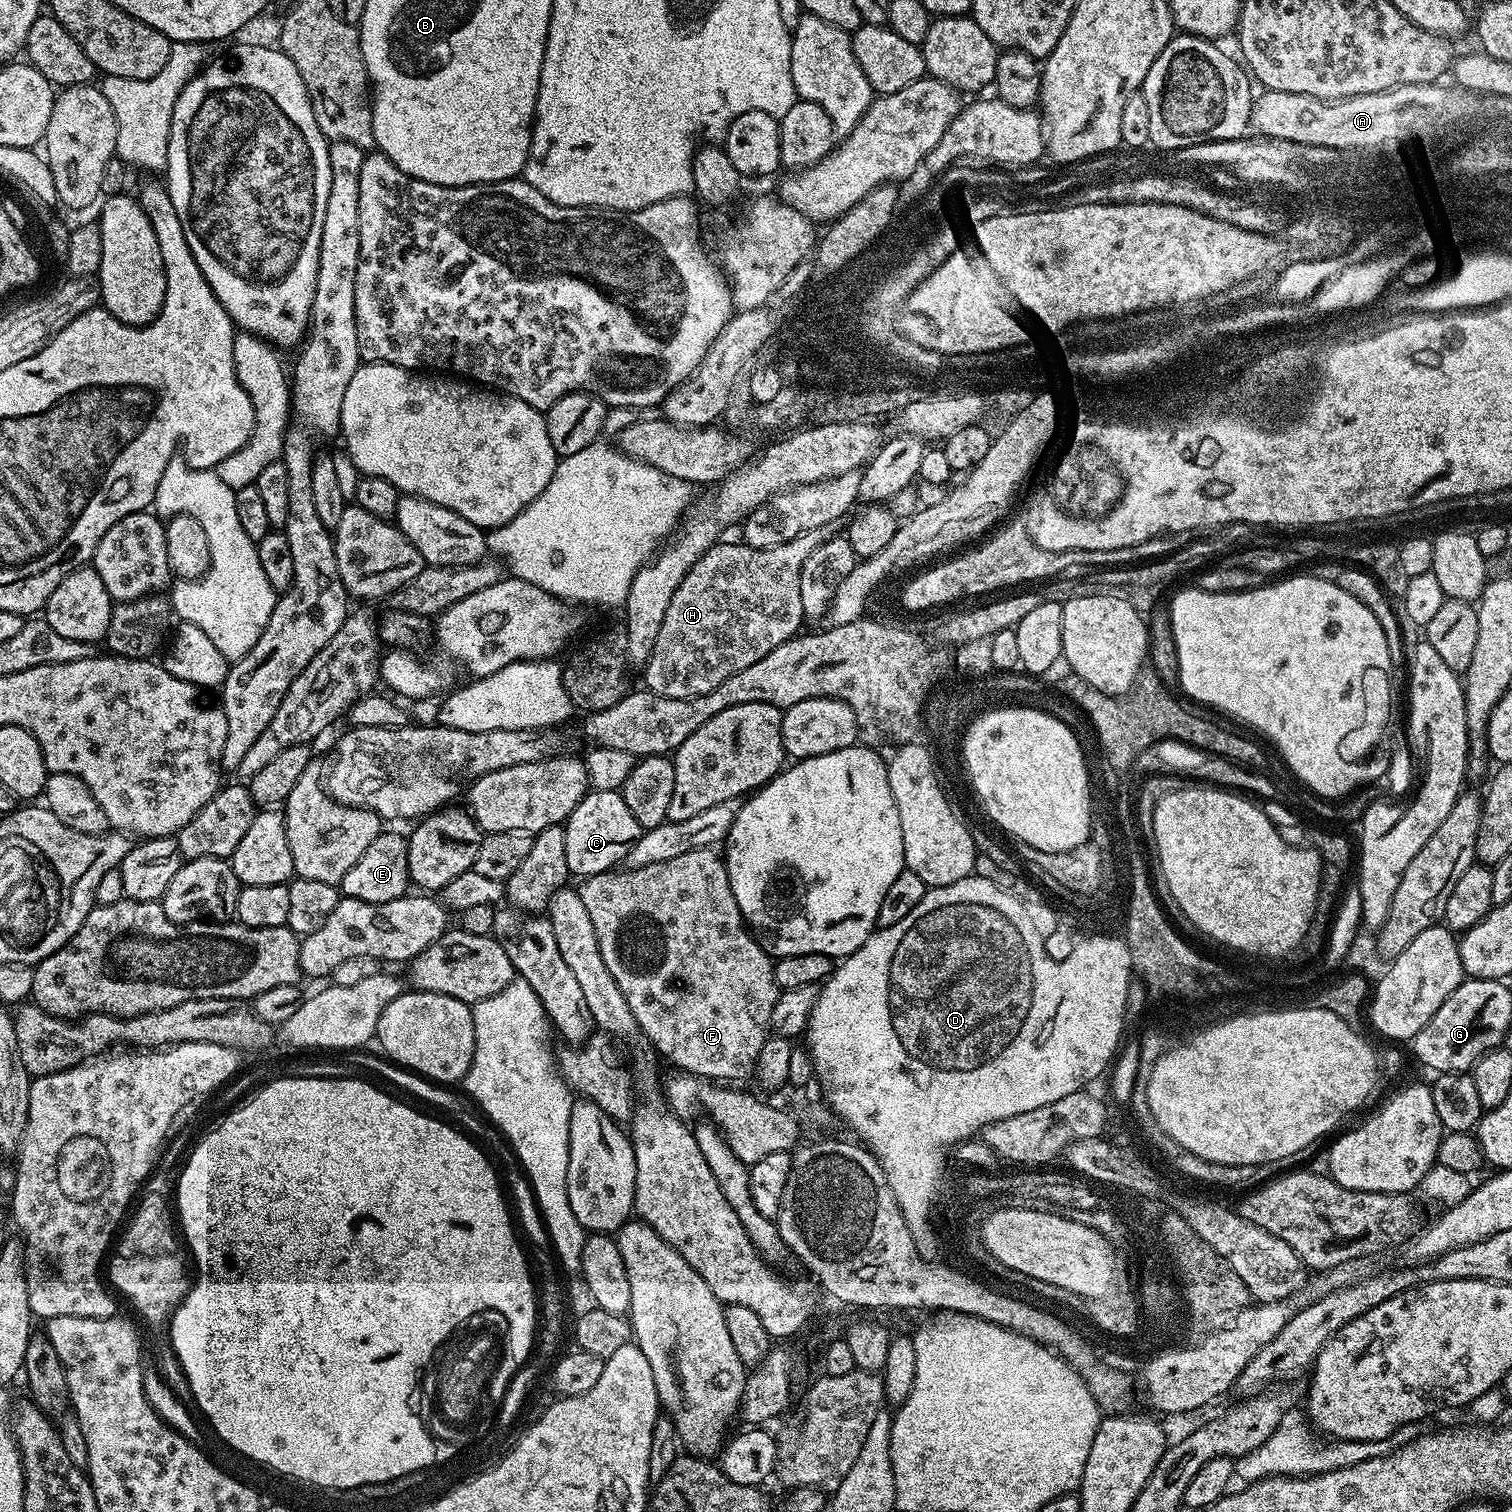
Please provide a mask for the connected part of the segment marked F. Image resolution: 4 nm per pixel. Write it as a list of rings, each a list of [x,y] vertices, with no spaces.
[[[716,848],[690,850],[690,854],[682,854],[678,858],[670,858],[670,862],[654,862],[654,866],[613,870],[594,874],[579,885],[578,891],[582,903],[590,913],[590,922],[594,922],[594,934],[598,934],[598,950],[602,950],[602,959],[610,969],[614,982],[618,982],[618,990],[626,994],[626,1002],[630,1002],[630,1010],[634,1010],[634,1018],[638,1026],[646,1034],[653,1049],[664,1059],[668,1058],[676,1064],[679,1071],[687,1075],[700,1076],[714,1082],[740,1082],[746,1076],[751,1077],[755,1071],[758,1054],[761,1053],[764,1040],[770,1036],[772,1011],[782,989],[776,984],[773,957],[760,945],[759,940],[744,923],[744,916],[738,910],[738,902],[734,898],[734,890],[730,890],[730,878],[726,874],[723,855]]]

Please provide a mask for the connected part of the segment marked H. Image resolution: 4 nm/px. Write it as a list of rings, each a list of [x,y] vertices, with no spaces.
[[[828,525],[815,527],[779,546],[756,548],[722,540],[711,547],[690,568],[670,598],[651,654],[642,668],[645,689],[656,696],[683,700],[712,693],[727,678],[766,658],[775,647],[797,635],[806,618],[802,610],[801,568],[818,546],[831,539],[833,532]]]

